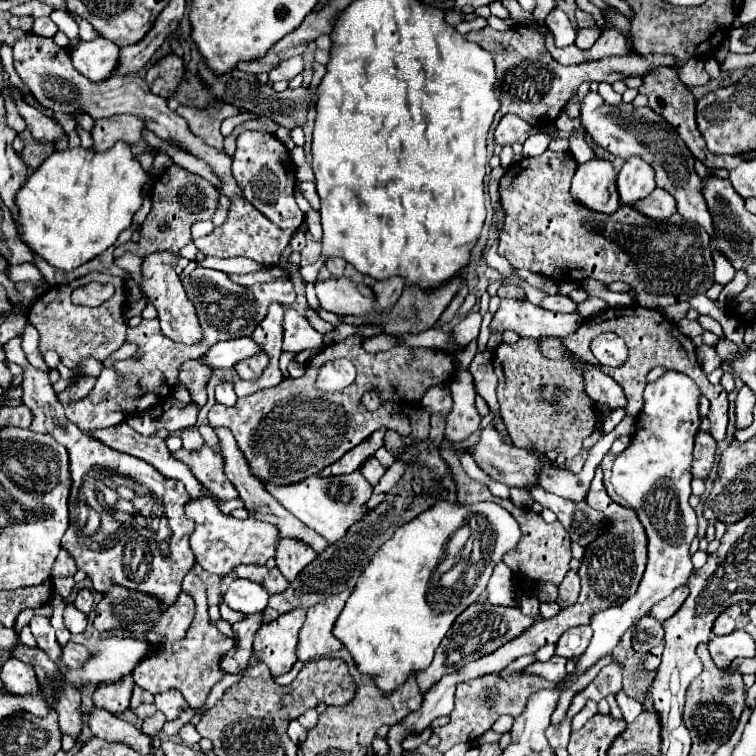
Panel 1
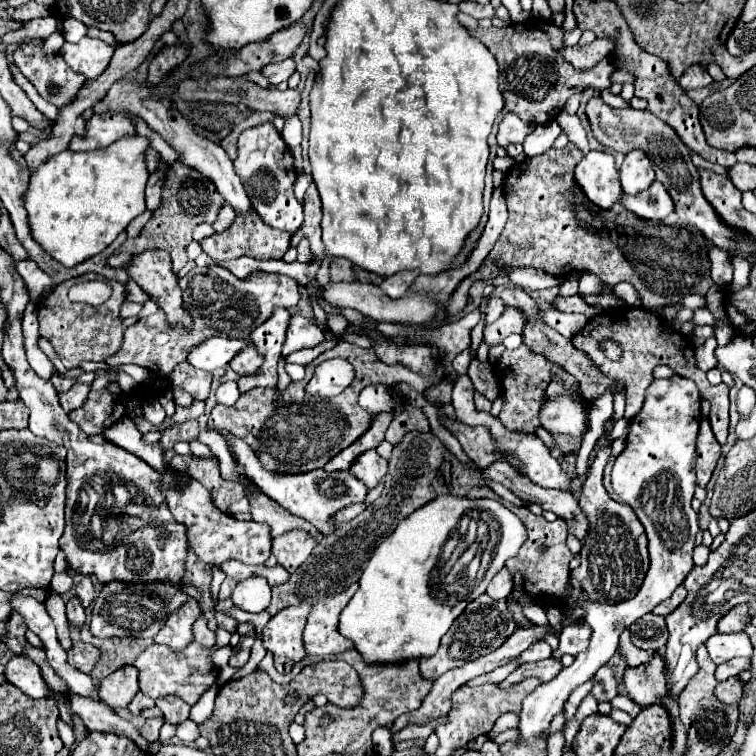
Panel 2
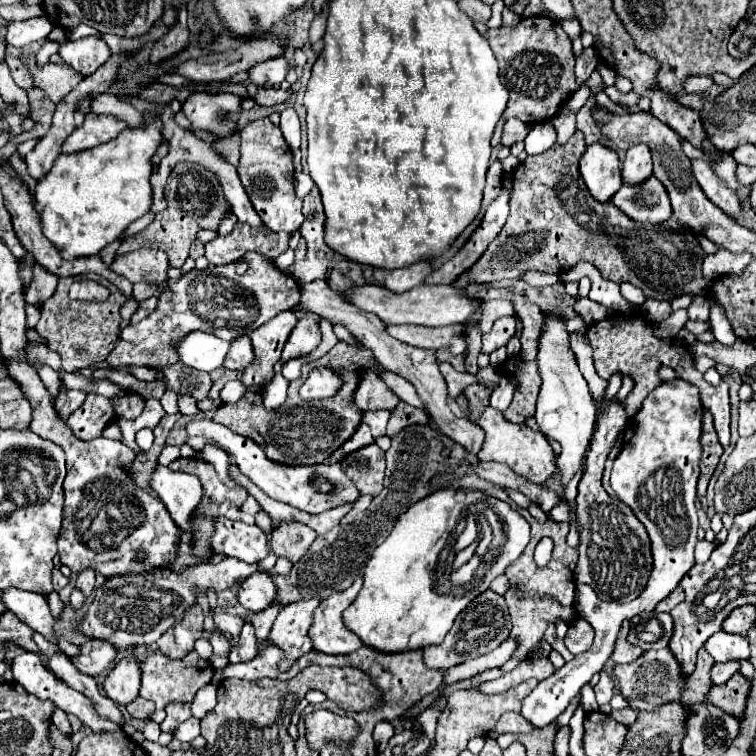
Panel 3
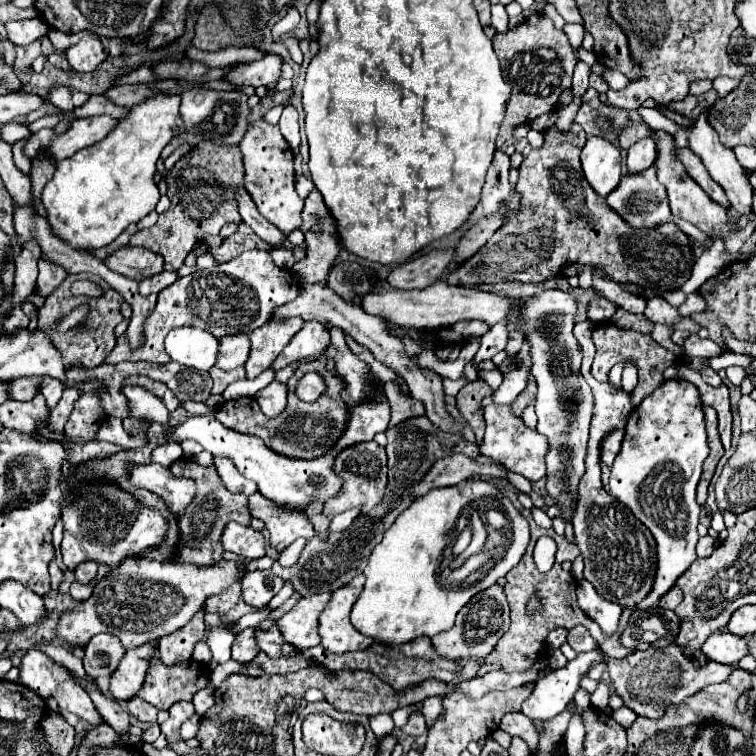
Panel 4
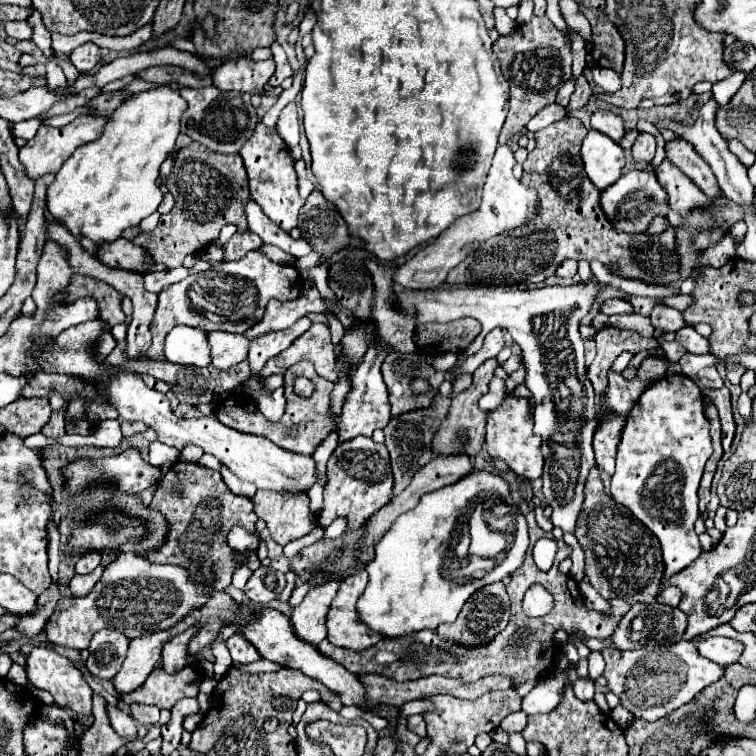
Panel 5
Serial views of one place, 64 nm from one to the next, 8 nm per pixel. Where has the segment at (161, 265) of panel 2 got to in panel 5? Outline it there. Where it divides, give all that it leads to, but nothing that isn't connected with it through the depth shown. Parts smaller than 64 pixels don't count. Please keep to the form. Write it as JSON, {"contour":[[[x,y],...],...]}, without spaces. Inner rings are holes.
{"contour":[[[118,238],[116,242],[104,242],[104,246],[98,246],[96,258],[110,268],[124,268],[136,272],[144,272],[154,262],[144,248],[134,246],[126,238]]]}

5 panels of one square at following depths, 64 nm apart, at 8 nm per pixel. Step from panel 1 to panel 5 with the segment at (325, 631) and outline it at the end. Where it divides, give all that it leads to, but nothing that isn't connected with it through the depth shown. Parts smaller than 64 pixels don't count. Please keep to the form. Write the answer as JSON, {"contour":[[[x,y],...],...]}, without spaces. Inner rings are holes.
{"contour":[[[366,572],[348,576],[342,580],[340,590],[330,606],[328,622],[326,622],[328,624],[328,640],[334,646],[342,646],[342,648],[360,652],[382,640],[374,630],[368,630],[368,626],[364,626],[356,618],[356,600],[364,592],[366,582],[368,582]]]}

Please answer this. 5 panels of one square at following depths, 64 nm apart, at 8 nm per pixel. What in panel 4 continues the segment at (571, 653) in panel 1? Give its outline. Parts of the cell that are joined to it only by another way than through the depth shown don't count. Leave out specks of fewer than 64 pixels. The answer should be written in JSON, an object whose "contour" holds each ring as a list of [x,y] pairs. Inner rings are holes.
{"contour":[[[576,626],[576,630],[568,632],[568,644],[576,650],[576,652],[588,652],[588,650],[596,650],[598,642],[588,634],[588,630],[584,626]]]}

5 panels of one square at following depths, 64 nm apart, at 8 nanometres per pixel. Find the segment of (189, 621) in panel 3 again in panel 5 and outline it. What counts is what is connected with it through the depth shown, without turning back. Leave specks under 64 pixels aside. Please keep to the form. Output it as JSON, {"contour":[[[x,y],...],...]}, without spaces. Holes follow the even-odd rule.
{"contour":[[[190,628],[178,636],[174,636],[162,650],[162,666],[168,670],[168,674],[174,674],[180,670],[180,666],[186,666],[186,656],[188,656],[188,642],[196,634],[196,628]]]}

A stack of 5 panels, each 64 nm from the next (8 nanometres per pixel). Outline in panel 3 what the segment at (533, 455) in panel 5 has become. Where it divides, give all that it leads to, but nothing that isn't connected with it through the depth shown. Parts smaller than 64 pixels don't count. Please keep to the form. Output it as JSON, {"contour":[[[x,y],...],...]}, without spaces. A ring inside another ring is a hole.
{"contour":[[[486,406],[484,414],[480,418],[480,426],[486,432],[484,446],[478,452],[480,460],[494,460],[494,462],[508,464],[516,474],[520,474],[522,478],[528,478],[528,482],[534,482],[534,484],[546,482],[556,472],[552,446],[542,432],[534,432],[534,430],[526,428],[526,424],[512,424],[510,420],[504,418],[504,414],[500,410],[496,410],[492,406]]]}

